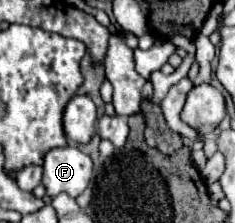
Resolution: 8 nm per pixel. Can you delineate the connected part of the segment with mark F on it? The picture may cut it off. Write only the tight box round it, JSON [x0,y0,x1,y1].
[42,145,92,197]

